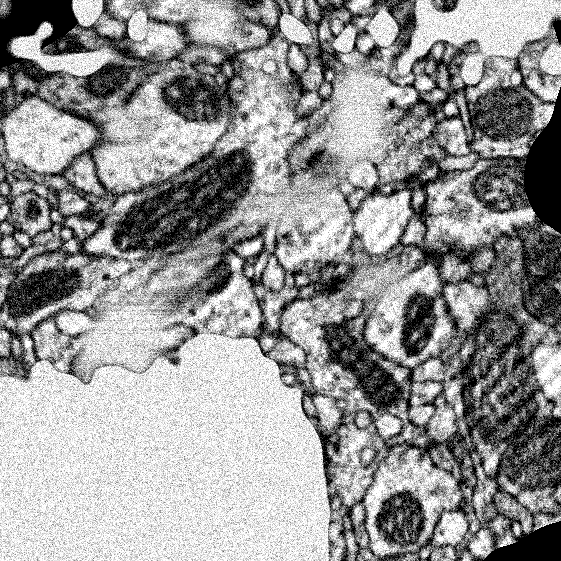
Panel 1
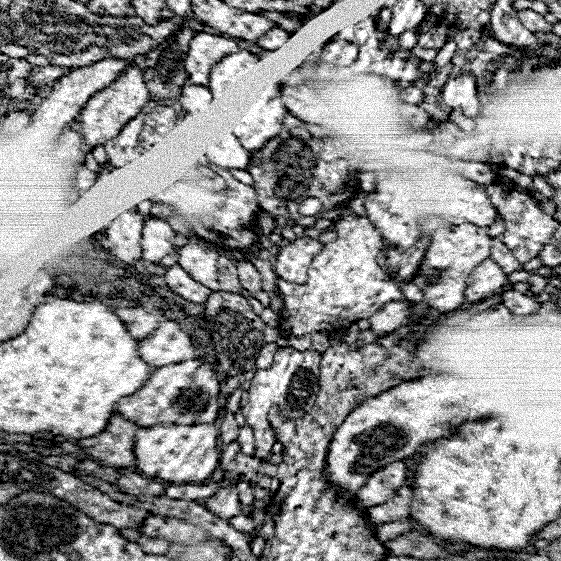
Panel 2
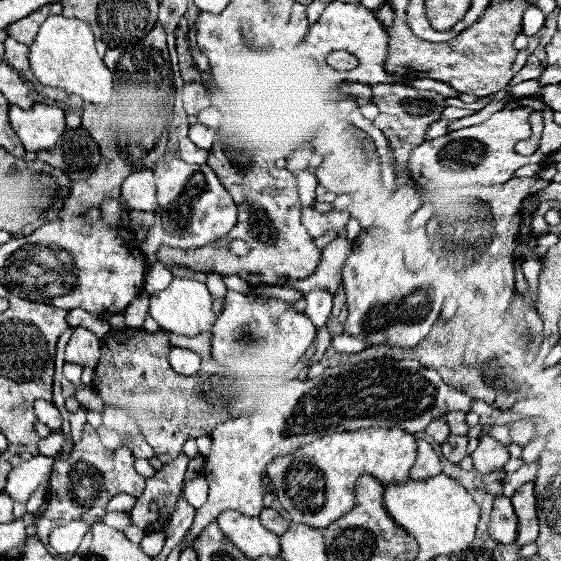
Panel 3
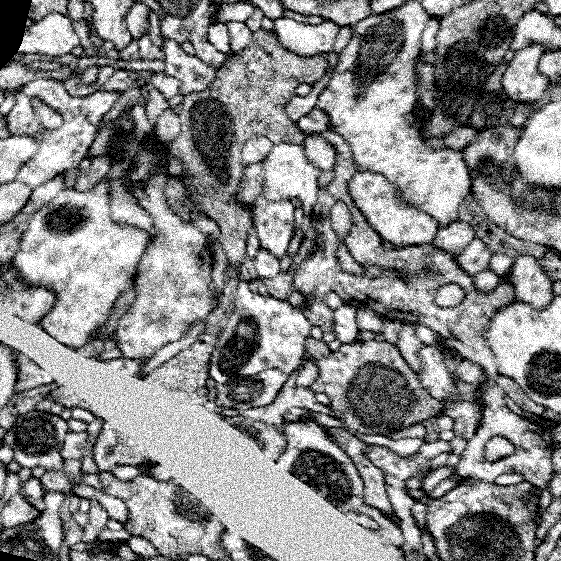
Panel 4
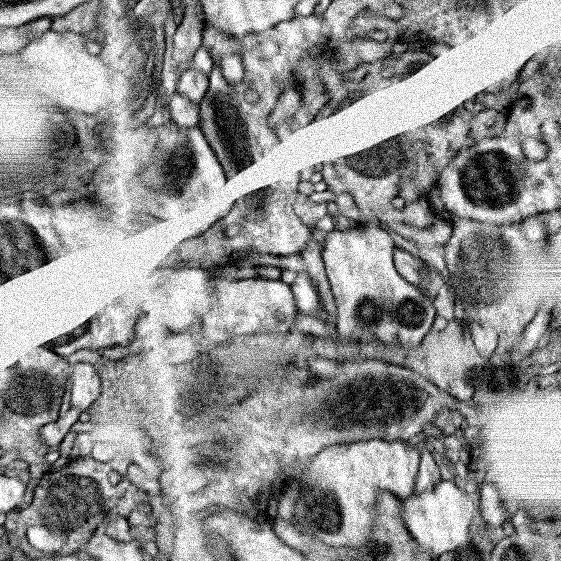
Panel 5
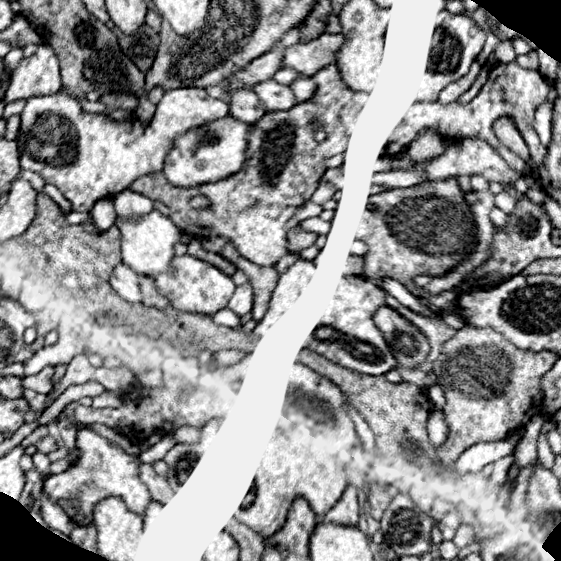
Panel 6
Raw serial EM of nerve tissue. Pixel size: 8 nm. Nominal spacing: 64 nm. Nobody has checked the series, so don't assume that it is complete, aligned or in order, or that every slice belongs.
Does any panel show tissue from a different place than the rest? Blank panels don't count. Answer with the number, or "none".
2

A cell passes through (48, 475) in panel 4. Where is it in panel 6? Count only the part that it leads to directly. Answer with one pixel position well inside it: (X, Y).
(448, 527)

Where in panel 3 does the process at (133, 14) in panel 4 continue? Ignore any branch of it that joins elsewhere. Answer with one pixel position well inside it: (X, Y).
(119, 521)

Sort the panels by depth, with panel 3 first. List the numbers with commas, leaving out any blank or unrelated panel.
3, 1, 5, 6, 4

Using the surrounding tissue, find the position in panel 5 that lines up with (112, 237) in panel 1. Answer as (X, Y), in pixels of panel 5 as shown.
(431, 403)

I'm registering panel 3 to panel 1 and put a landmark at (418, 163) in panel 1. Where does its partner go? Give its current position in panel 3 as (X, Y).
(124, 339)

